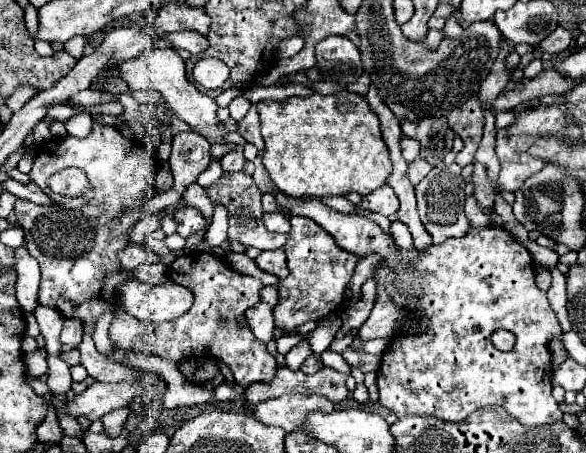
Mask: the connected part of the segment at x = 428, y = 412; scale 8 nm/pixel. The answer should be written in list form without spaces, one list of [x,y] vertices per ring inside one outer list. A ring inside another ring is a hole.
[[[274,190],[274,196],[278,204],[288,206],[292,214],[312,218],[322,228],[326,228],[326,232],[344,252],[356,254],[360,258],[368,254],[378,254],[382,258],[382,264],[378,264],[372,274],[376,280],[376,288],[384,288],[386,296],[392,302],[400,304],[398,308],[408,314],[408,322],[424,322],[416,334],[412,334],[410,328],[402,328],[400,332],[396,332],[386,348],[388,354],[382,354],[382,362],[376,374],[376,384],[380,390],[378,402],[382,406],[392,410],[398,418],[436,416],[444,422],[460,422],[468,414],[484,406],[502,406],[522,424],[554,424],[562,420],[558,402],[552,398],[552,366],[548,352],[548,342],[552,338],[558,338],[562,334],[562,328],[554,310],[548,304],[546,292],[542,292],[534,282],[532,256],[504,228],[470,228],[466,236],[448,238],[438,248],[428,248],[422,252],[416,248],[404,250],[398,248],[392,236],[384,232],[376,222],[360,214],[340,214],[324,206],[320,200],[300,202],[298,198],[288,198],[278,190]],[[498,328],[506,328],[516,336],[516,344],[508,354],[496,350],[490,340]]]

